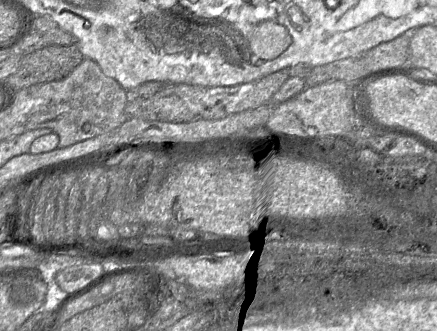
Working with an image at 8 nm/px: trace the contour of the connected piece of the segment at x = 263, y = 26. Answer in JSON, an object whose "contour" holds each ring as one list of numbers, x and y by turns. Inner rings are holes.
{"contour":[[267,20,255,26,247,48,249,57,256,57,256,64,261,65,280,56,291,43,292,38,286,27,275,21]]}

